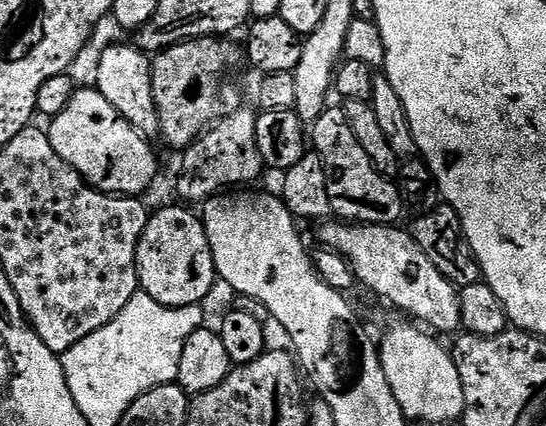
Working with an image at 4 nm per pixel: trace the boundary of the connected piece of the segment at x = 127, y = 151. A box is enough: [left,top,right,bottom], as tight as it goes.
[47,89,157,196]

